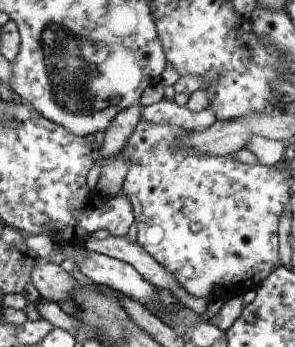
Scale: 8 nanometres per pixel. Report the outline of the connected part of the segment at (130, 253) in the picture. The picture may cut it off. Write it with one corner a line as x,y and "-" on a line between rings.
127,234
124,236
108,236
98,239
91,235
85,239
82,246
87,250
108,255
131,264
139,275
153,286
165,288
173,292
184,305
185,309
192,310
198,315
207,311
209,300
193,297
188,294
160,263
136,240
129,241

